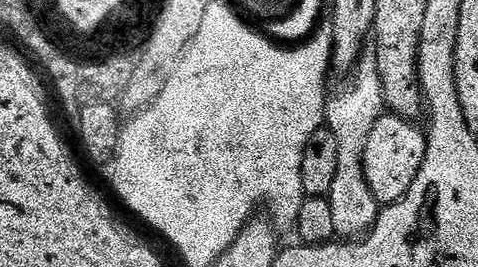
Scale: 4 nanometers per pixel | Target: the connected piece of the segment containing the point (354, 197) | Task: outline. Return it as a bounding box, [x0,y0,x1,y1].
[325,54,385,241]

